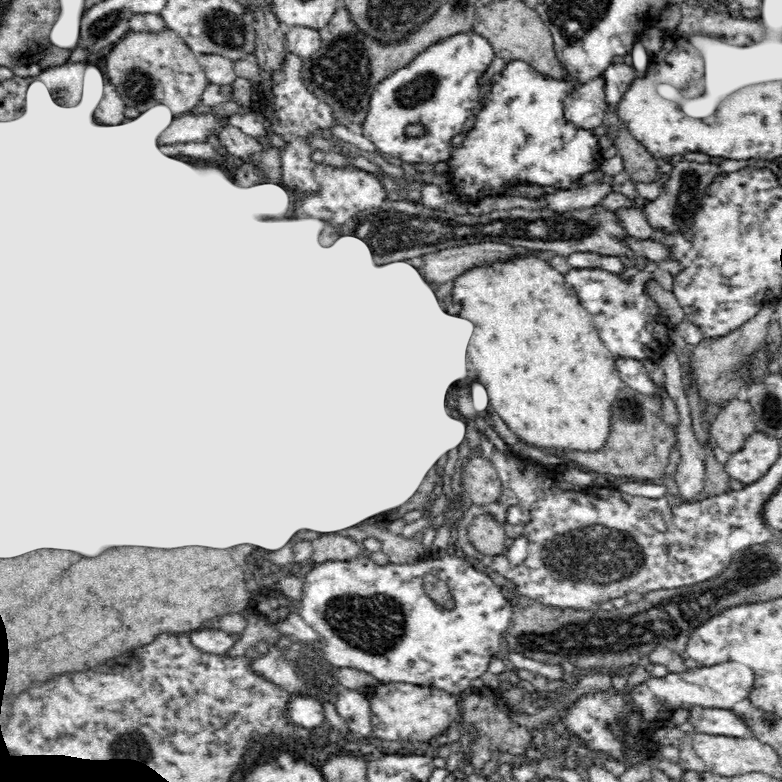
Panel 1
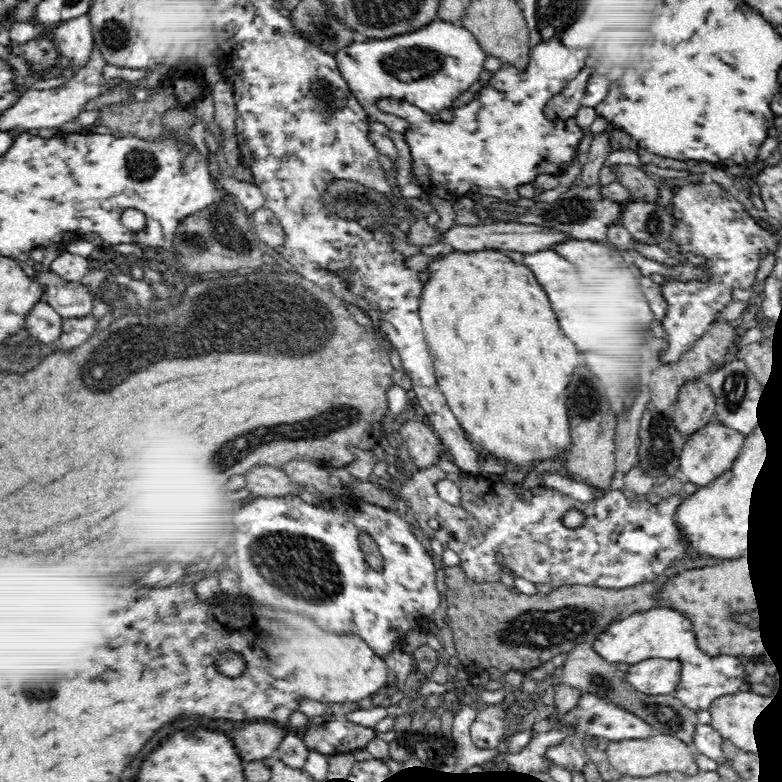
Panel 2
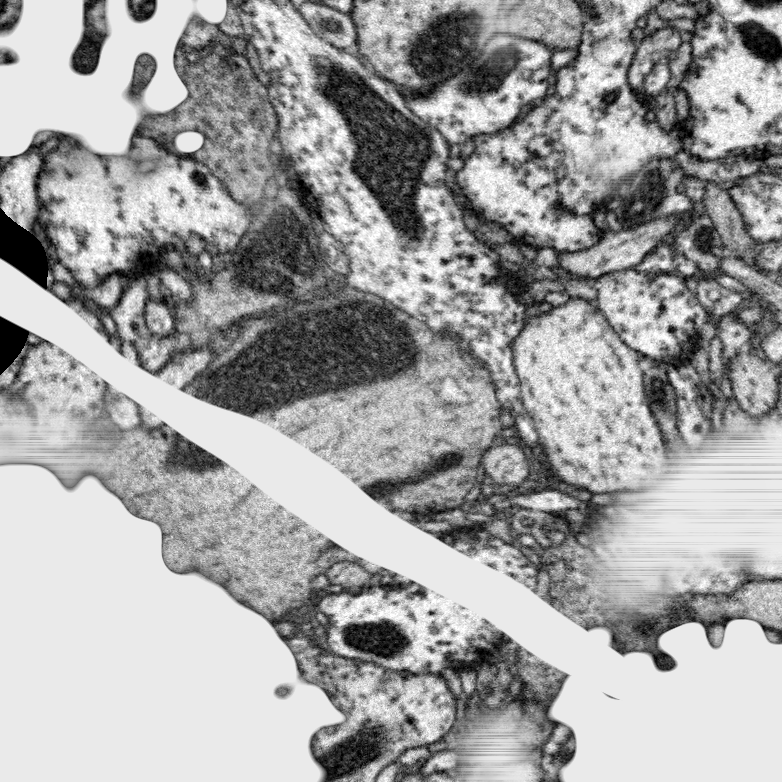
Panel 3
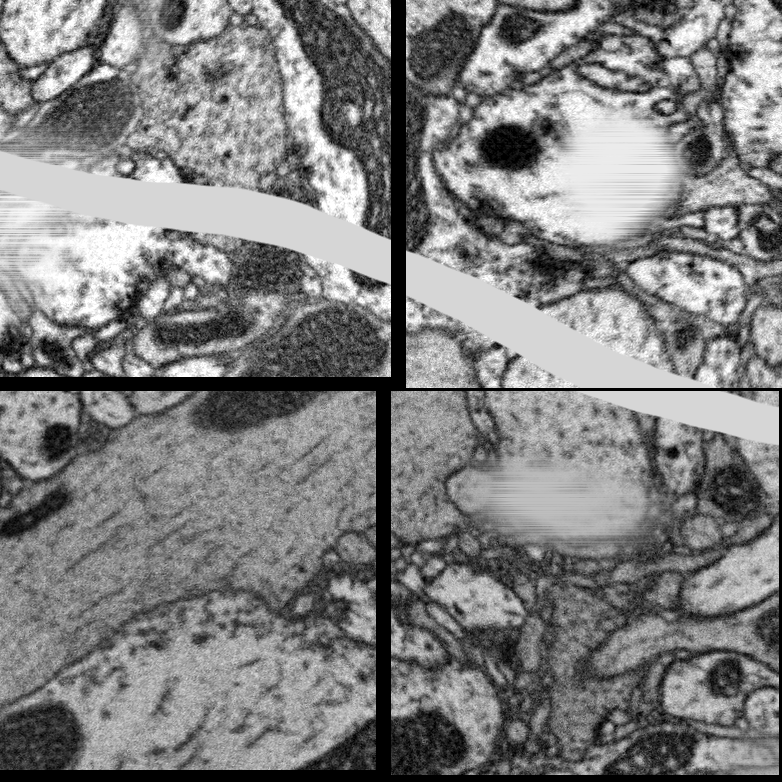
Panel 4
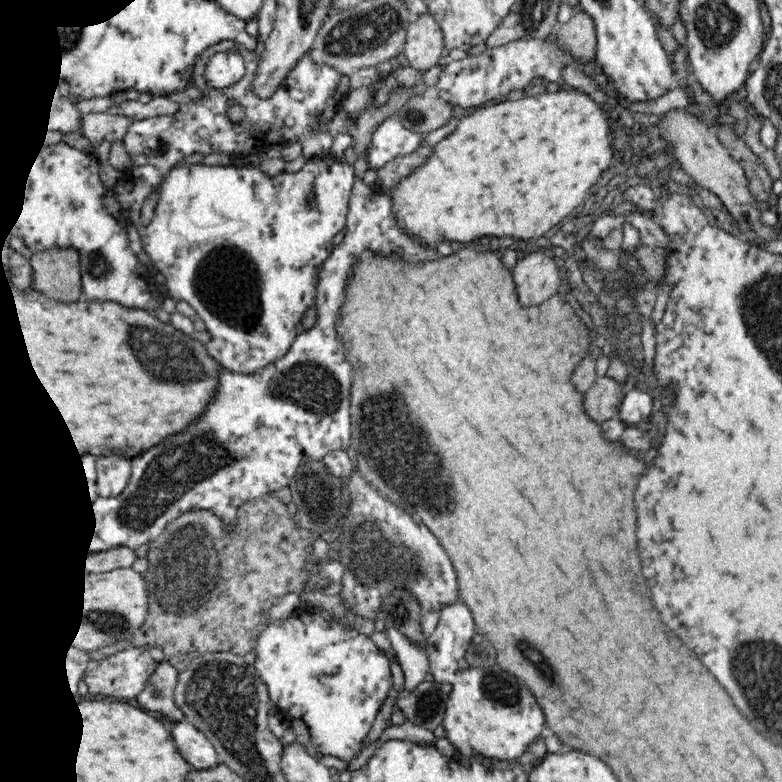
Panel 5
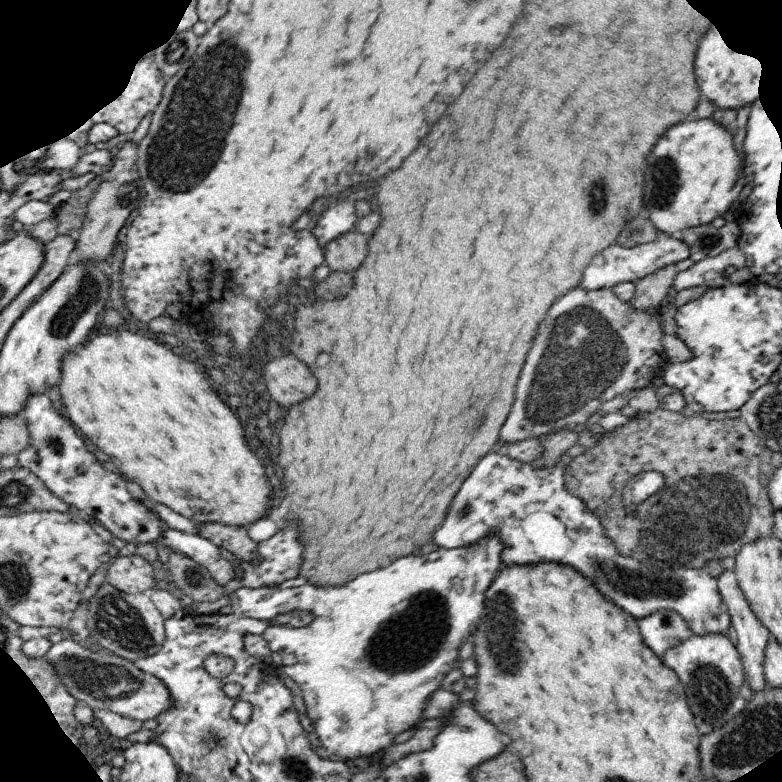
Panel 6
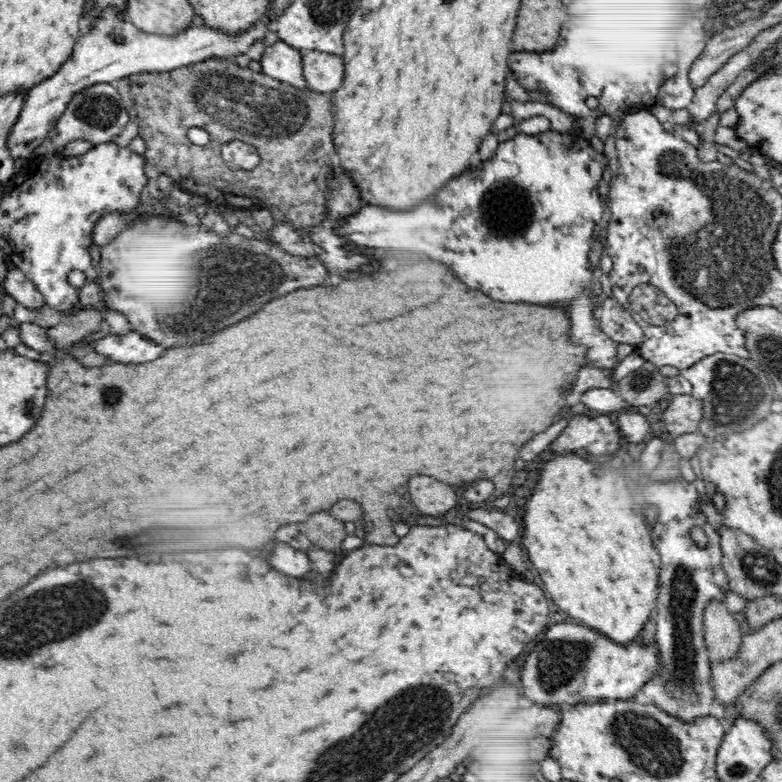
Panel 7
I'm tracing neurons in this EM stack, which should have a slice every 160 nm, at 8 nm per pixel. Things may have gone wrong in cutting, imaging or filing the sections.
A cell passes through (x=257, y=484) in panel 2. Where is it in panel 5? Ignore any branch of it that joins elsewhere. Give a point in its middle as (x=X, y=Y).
(x=600, y=403)

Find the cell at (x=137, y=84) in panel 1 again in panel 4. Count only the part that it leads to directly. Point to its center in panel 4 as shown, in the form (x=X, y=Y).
(x=190, y=6)

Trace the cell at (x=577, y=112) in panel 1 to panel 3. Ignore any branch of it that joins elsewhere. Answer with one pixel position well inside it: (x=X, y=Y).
(x=660, y=47)

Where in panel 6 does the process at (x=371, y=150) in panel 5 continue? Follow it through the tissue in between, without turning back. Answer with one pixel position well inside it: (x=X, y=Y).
(x=204, y=552)

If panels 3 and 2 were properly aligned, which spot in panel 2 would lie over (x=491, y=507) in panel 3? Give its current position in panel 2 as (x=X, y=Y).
(x=394, y=477)

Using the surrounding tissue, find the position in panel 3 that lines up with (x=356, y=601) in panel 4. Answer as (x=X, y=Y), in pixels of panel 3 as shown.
(x=345, y=610)

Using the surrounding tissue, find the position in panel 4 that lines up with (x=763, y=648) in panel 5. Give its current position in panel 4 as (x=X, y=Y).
(x=73, y=717)

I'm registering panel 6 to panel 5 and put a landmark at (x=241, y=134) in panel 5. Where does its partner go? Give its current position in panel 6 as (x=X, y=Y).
(x=254, y=698)

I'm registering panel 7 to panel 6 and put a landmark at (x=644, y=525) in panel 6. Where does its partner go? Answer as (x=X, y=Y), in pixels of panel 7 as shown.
(x=279, y=137)

